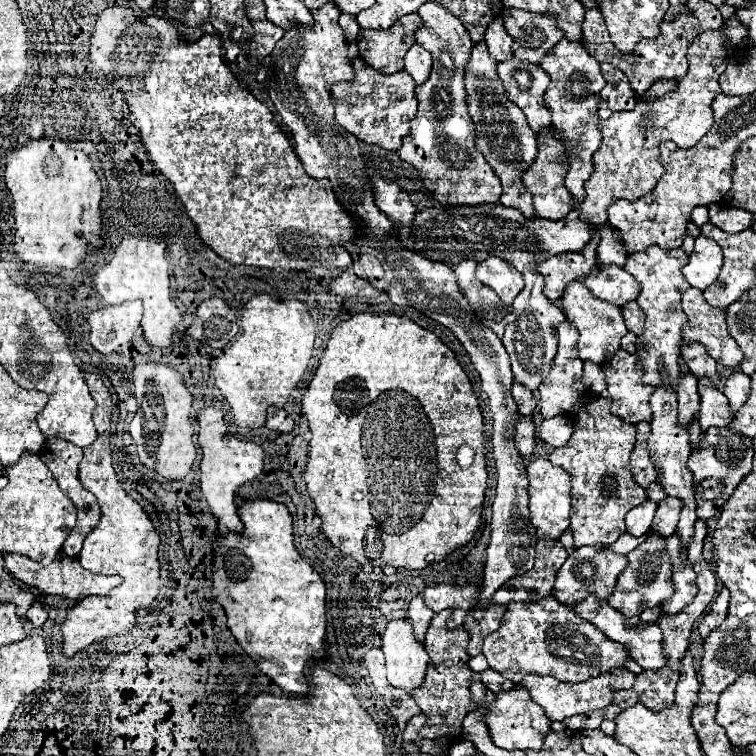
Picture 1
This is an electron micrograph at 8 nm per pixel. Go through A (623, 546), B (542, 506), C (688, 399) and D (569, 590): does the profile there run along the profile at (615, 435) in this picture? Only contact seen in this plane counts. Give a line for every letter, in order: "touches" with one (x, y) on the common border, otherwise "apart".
A: touches (615, 540)
B: touches (570, 487)
C: apart
D: touches (588, 545)

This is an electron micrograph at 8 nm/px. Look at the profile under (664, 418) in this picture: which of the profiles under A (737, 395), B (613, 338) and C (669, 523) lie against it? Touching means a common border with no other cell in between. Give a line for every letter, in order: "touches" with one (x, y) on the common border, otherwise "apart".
A: apart
B: apart
C: touches (680, 511)

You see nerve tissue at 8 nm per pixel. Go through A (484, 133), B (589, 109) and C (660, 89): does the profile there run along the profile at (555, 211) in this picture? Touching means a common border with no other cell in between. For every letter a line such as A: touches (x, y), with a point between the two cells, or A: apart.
A: touches (526, 171)
B: touches (568, 169)
C: apart

